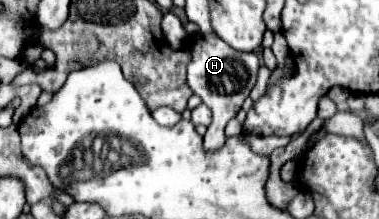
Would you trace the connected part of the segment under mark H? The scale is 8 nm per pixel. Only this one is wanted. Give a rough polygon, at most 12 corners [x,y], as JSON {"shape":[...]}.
{"shape":[[219,36],[187,40],[191,90],[213,112],[205,150],[225,142],[257,82],[259,56]]}

